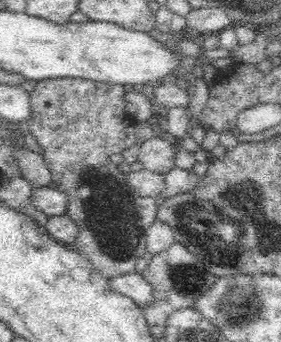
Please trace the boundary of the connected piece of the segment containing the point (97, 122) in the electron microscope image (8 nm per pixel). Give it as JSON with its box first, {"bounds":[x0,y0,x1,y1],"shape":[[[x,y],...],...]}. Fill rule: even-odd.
{"bounds":[23,77,157,280],"shape":[[[69,77],[53,78],[38,81],[28,94],[32,112],[23,127],[37,139],[37,145],[43,151],[43,159],[51,172],[52,187],[58,183],[58,189],[69,198],[67,216],[79,229],[76,245],[80,252],[104,279],[111,280],[113,277],[135,273],[137,263],[147,252],[147,231],[157,219],[156,199],[135,195],[119,166],[115,167],[113,173],[93,172],[93,169],[109,165],[109,157],[113,153],[122,153],[137,142],[133,132],[135,120],[125,109],[124,85]]]}

